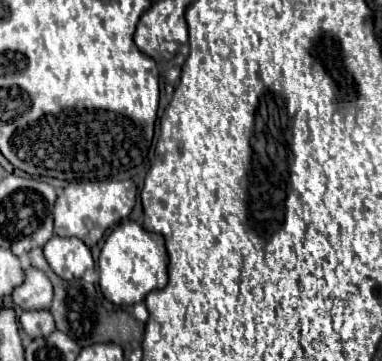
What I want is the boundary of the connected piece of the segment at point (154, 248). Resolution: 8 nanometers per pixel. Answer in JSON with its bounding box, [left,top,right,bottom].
[97,221,167,305]

